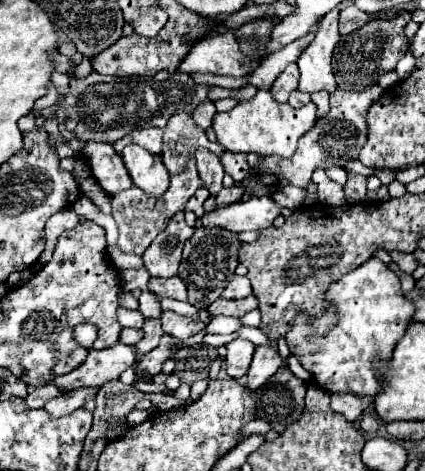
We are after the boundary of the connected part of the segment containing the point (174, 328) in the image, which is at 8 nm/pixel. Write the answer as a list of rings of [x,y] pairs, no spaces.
[[[203,308],[203,320],[199,320],[199,318],[187,318],[187,316],[179,316],[171,310],[165,310],[161,314],[161,322],[163,322],[163,330],[167,334],[171,334],[173,338],[179,338],[179,340],[187,340],[189,336],[195,336],[211,322],[211,314],[207,312],[207,308]]]

